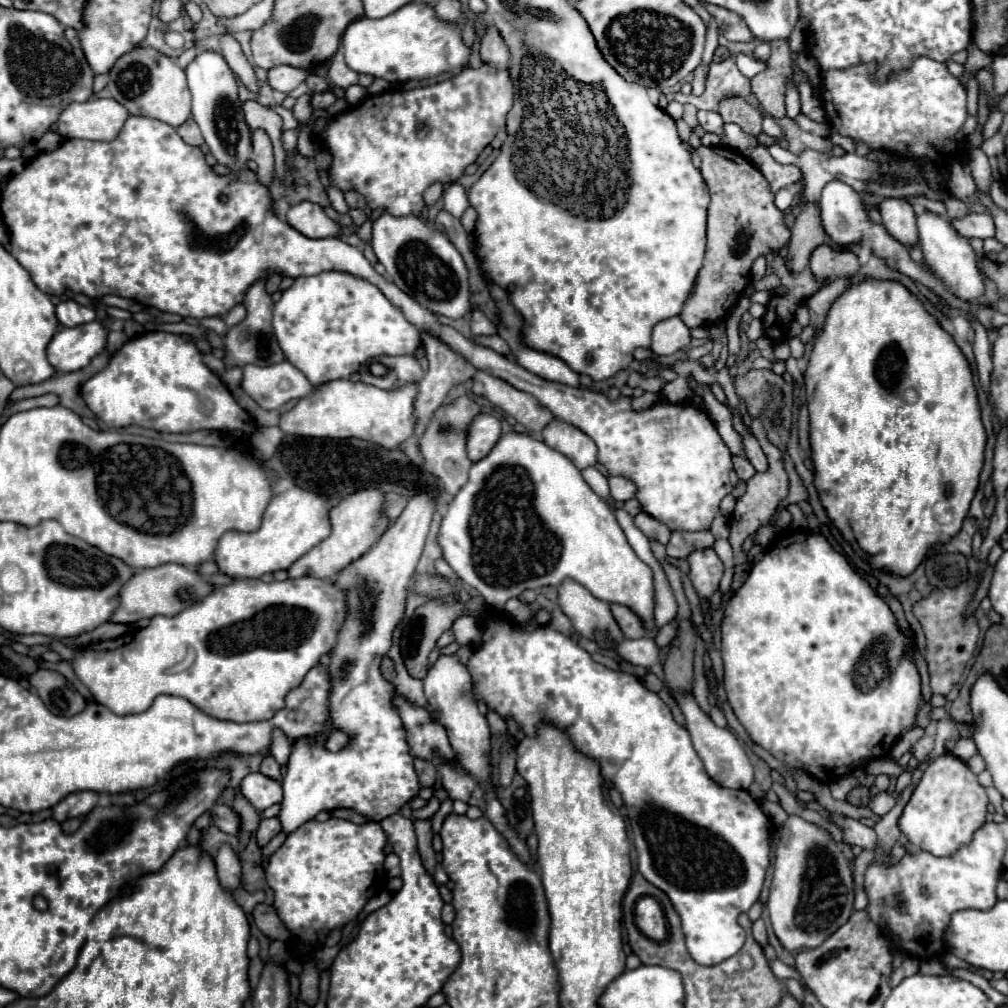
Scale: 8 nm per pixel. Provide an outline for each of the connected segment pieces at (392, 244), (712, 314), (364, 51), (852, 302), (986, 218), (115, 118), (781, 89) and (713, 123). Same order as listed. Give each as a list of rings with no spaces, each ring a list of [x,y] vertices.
[[[382,213],[372,223],[370,245],[378,261],[386,267],[392,283],[422,307],[450,319],[460,319],[466,311],[472,309],[472,303],[468,299],[468,269],[462,255],[446,235],[442,235],[438,229],[428,227],[416,215],[394,217],[390,213]]]
[[[698,147],[702,159],[702,177],[710,189],[708,207],[708,243],[704,265],[696,277],[696,285],[684,303],[680,319],[692,327],[710,327],[724,321],[732,305],[738,301],[750,283],[750,267],[758,255],[780,251],[788,239],[790,229],[784,225],[784,213],[774,205],[774,193],[766,177],[754,165],[730,147]]]
[[[408,3],[382,19],[356,19],[342,35],[342,51],[352,71],[386,81],[420,81],[444,71],[456,71],[468,65],[470,57],[470,49],[462,43],[460,29],[436,19],[430,5],[418,3]]]
[[[864,279],[856,285],[850,285],[828,309],[824,327],[820,329],[806,369],[806,383],[816,383],[814,393],[808,397],[810,411],[810,443],[812,443],[812,461],[814,461],[814,483],[820,495],[820,503],[824,505],[828,517],[840,529],[840,533],[854,545],[856,553],[866,555],[872,553],[870,563],[874,567],[886,569],[896,575],[912,573],[926,557],[928,547],[934,543],[944,543],[952,535],[956,535],[962,527],[964,517],[968,515],[970,501],[978,487],[978,477],[984,465],[984,447],[986,447],[986,431],[980,419],[980,403],[976,397],[974,377],[970,365],[940,323],[924,309],[916,295],[912,295],[900,281],[884,281],[884,279]]]
[[[968,213],[964,219],[954,219],[952,225],[962,237],[988,239],[994,237],[994,219],[988,213]]]
[[[92,97],[84,103],[72,103],[62,111],[62,115],[58,119],[58,133],[64,139],[78,137],[78,139],[92,139],[92,141],[112,141],[112,139],[116,139],[116,135],[120,133],[120,129],[124,127],[128,117],[130,117],[130,113],[116,99]]]
[[[778,39],[772,43],[772,55],[766,61],[768,69],[758,73],[752,79],[752,91],[762,103],[764,111],[774,117],[784,117],[784,93],[786,93],[786,79],[792,77],[792,59],[790,59],[790,41]]]
[[[698,111],[698,121],[700,125],[708,131],[708,133],[716,133],[716,135],[724,135],[724,121],[718,113],[714,111]]]

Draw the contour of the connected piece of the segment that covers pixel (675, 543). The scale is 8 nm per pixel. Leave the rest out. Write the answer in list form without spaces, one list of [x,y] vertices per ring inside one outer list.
[[[674,531],[666,545],[666,553],[670,557],[688,557],[692,551],[714,547],[714,541],[716,539],[710,531],[698,531],[698,533]]]

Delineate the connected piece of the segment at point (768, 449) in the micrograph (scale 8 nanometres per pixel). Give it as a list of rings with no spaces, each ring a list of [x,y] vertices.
[[[752,419],[752,431],[754,431],[754,437],[758,439],[758,443],[762,445],[766,457],[768,457],[768,463],[770,463],[770,469],[766,473],[756,473],[748,483],[746,483],[746,493],[740,497],[740,501],[736,503],[736,509],[734,509],[734,517],[730,515],[730,545],[736,553],[736,557],[742,557],[742,543],[748,535],[756,533],[756,529],[764,523],[770,521],[772,513],[776,511],[778,503],[788,495],[788,475],[786,475],[786,469],[784,469],[784,463],[782,463],[782,453],[770,445],[770,441],[764,437],[764,427],[760,423],[760,419]]]

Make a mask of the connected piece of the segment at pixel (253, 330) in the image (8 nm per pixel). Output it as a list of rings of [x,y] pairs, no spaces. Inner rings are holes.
[[[264,279],[256,281],[246,297],[244,297],[244,307],[248,309],[248,315],[242,323],[238,323],[236,327],[228,329],[226,337],[224,337],[224,343],[226,343],[226,365],[234,367],[234,365],[246,365],[246,363],[252,363],[252,365],[258,365],[258,367],[266,367],[266,365],[274,365],[274,363],[282,363],[286,357],[276,341],[276,335],[272,331],[272,299],[270,295],[266,293],[264,289]]]

